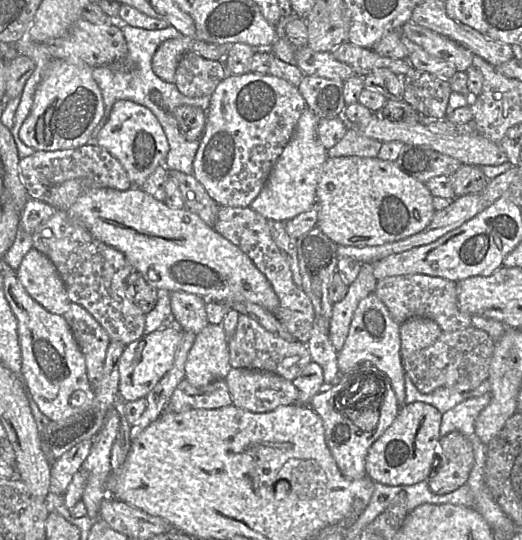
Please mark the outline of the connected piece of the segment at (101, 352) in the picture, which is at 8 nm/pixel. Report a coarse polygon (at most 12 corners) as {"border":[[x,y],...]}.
{"border":[[76,303],[62,316],[84,355],[89,383],[102,380],[111,338]]}

